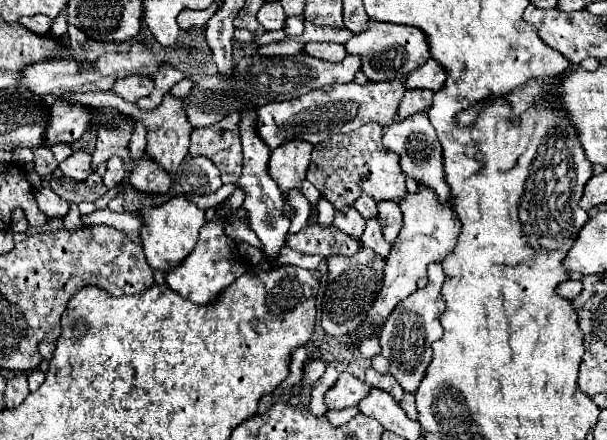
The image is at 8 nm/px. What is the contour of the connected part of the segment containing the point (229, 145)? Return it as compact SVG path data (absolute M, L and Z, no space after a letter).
M238 115L224 117L214 127L190 133L190 157L208 157L222 173L222 181L238 181L242 173L242 145L238 137Z

